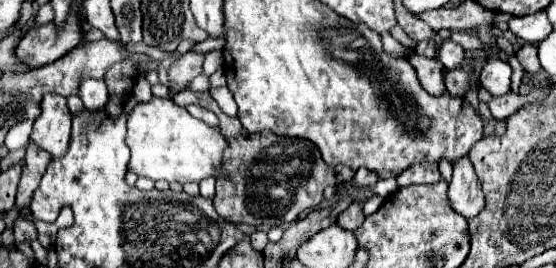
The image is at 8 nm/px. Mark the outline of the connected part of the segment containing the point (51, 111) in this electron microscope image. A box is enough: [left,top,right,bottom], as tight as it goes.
[31,95,71,157]

